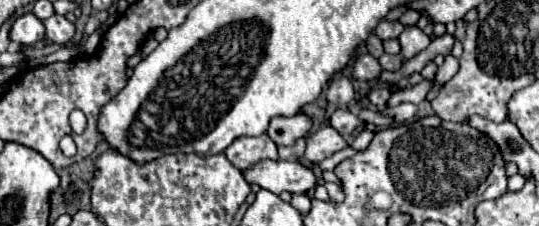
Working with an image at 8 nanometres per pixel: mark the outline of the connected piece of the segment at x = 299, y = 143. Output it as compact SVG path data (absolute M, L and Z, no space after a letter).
M300 138L300 140L296 140L296 142L290 144L290 146L278 146L278 156L280 156L282 160L296 162L298 158L304 156L304 148L306 148L306 142L304 142L304 138Z

